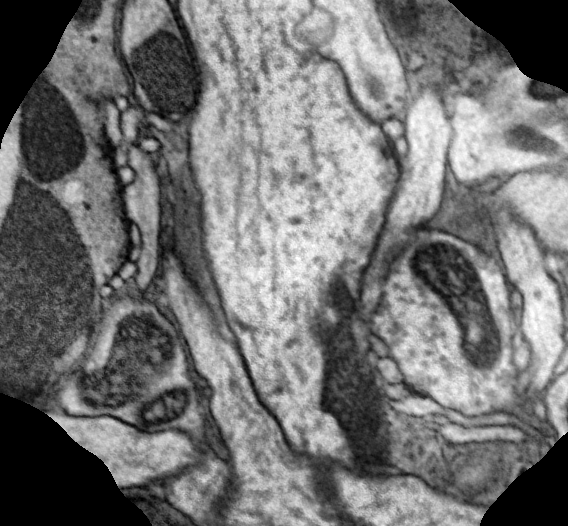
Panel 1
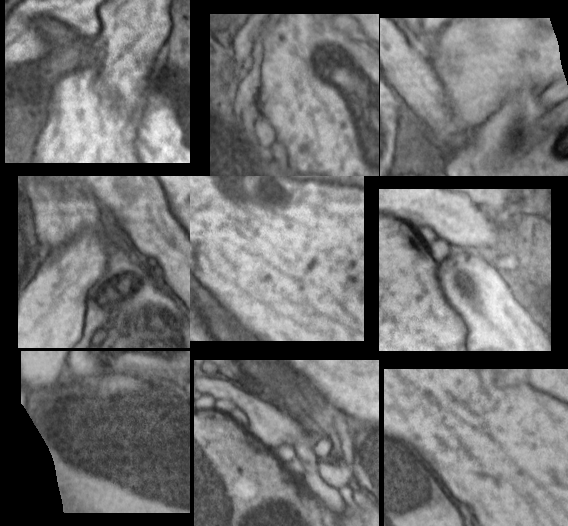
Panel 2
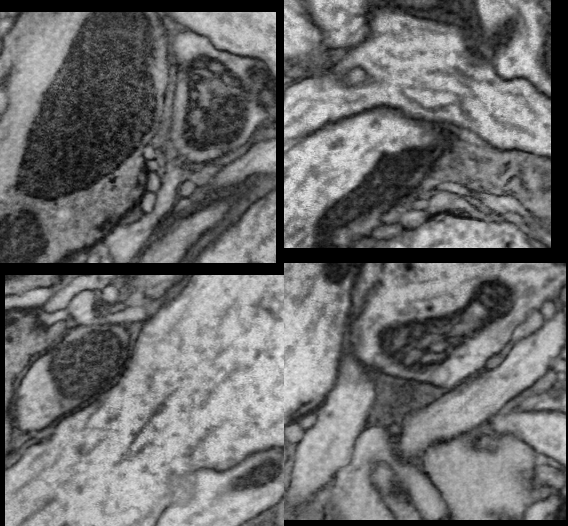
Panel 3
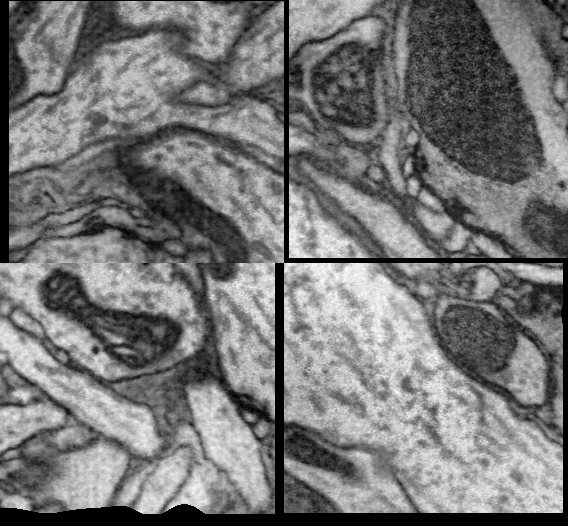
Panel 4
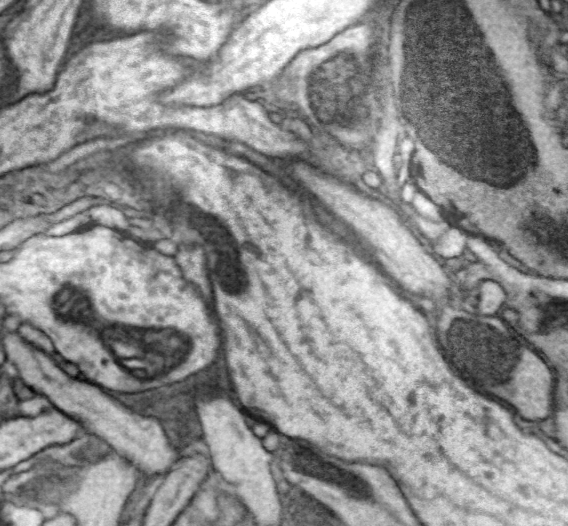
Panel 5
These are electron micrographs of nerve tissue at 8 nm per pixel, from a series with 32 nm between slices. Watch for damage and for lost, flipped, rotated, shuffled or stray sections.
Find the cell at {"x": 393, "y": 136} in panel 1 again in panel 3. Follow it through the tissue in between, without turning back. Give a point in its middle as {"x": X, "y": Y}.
{"x": 292, "y": 433}

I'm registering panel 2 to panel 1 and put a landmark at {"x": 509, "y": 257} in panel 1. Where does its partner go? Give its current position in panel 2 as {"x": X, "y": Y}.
{"x": 404, "y": 88}

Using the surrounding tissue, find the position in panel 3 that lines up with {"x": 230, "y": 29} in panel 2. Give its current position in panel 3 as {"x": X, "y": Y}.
{"x": 520, "y": 193}

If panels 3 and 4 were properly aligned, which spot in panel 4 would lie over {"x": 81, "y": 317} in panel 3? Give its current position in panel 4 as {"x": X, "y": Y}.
{"x": 485, "y": 292}

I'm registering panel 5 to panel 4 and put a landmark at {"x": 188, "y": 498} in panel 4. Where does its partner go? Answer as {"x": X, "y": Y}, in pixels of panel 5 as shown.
{"x": 197, "y": 511}

